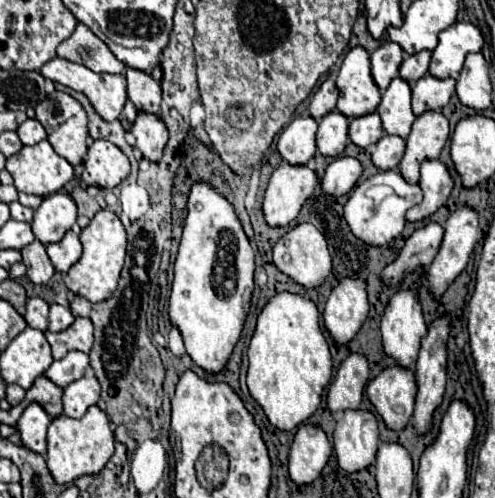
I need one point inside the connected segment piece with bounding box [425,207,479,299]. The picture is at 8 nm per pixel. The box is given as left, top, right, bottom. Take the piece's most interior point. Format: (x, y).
(461, 229)

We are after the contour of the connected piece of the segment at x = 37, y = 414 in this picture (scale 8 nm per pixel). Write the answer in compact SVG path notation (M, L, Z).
M31 403L19 423L17 423L17 429L19 429L19 435L21 435L21 443L25 449L33 451L33 453L39 453L39 455L45 455L45 433L47 433L47 427L51 423L51 417L45 413L45 409L37 403Z

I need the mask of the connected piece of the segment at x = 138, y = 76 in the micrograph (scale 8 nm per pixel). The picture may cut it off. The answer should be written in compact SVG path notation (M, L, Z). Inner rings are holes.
M127 69L127 95L133 101L137 111L159 115L161 105L161 87L153 81L151 75L137 69Z

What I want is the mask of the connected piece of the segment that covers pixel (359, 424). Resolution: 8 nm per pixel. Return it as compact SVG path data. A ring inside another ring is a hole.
M345 411L333 431L337 463L347 473L357 473L375 463L379 431L369 411ZM337 433L337 437L335 437Z

